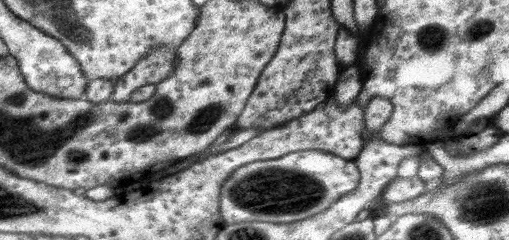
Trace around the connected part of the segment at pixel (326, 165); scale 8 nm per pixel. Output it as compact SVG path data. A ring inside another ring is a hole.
M321 150L294 152L274 160L254 161L242 165L223 182L220 189L219 213L226 224L241 222L291 223L317 215L339 197L358 186L359 169L353 159L343 159Z

